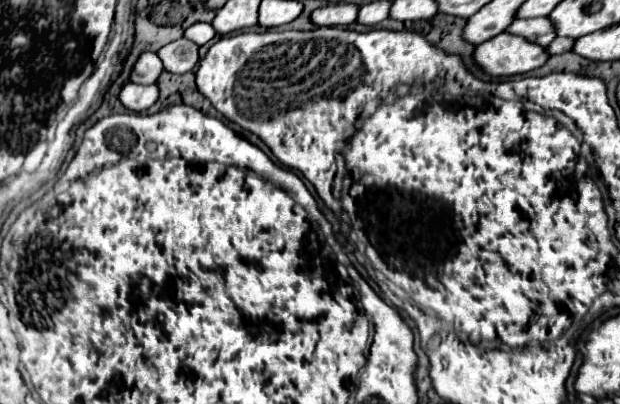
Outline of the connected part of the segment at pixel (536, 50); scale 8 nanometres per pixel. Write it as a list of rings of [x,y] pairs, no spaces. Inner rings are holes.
[[[500,33],[480,45],[476,45],[474,63],[492,77],[510,77],[528,73],[536,67],[542,67],[548,59],[544,47],[516,37],[510,33]]]

